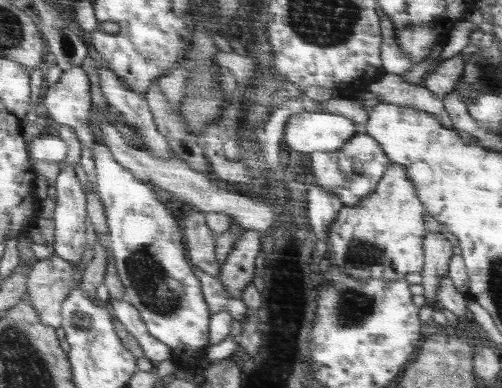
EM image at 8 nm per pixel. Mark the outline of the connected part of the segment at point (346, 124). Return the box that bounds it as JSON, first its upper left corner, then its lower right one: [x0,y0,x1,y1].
[282,108,360,156]

